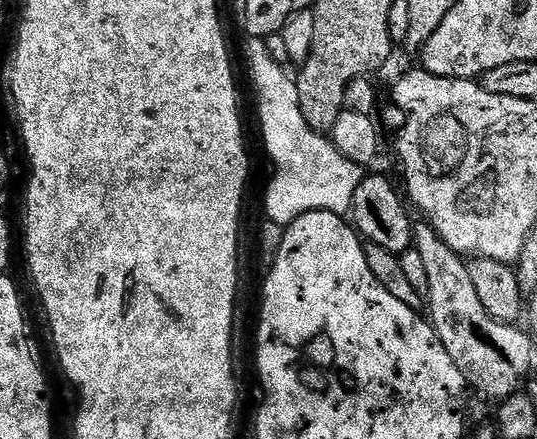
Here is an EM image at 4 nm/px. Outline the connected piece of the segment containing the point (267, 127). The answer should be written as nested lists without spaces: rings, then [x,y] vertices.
[[[253,40],[249,46],[249,66],[253,69],[253,86],[257,89],[257,118],[261,121],[261,138],[273,161],[273,179],[265,190],[265,215],[271,222],[286,227],[299,216],[316,210],[348,215],[353,209],[355,188],[363,177],[362,167],[347,160],[326,135],[309,129],[299,108],[297,83],[286,67],[275,64],[264,41]]]

